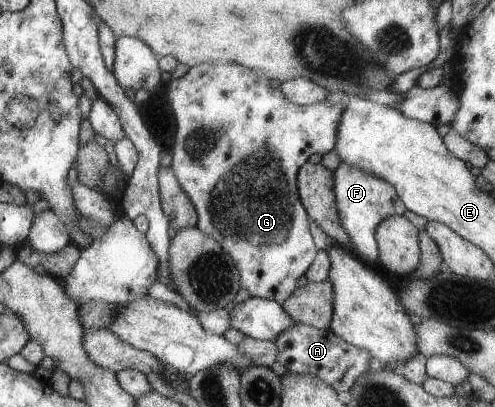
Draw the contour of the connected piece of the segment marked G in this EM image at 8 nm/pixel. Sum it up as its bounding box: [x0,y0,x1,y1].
[163,63,345,303]

